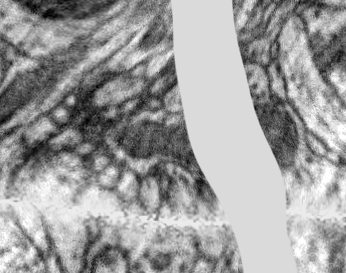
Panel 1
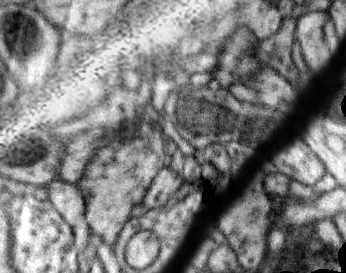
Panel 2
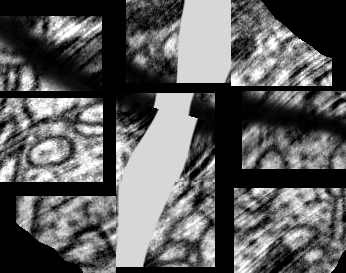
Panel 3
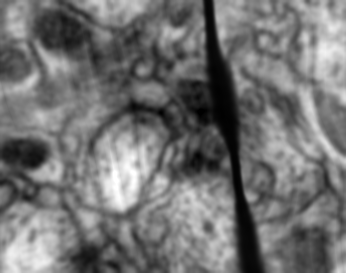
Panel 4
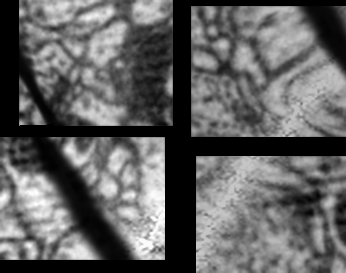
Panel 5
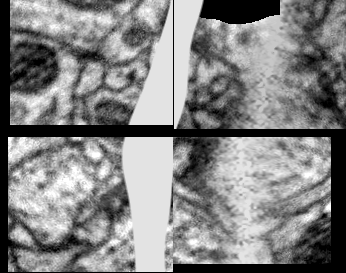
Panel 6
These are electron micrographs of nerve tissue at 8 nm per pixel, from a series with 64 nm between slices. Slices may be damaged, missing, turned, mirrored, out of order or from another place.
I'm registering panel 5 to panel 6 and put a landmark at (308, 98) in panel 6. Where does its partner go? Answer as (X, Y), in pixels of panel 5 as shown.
(287, 205)

